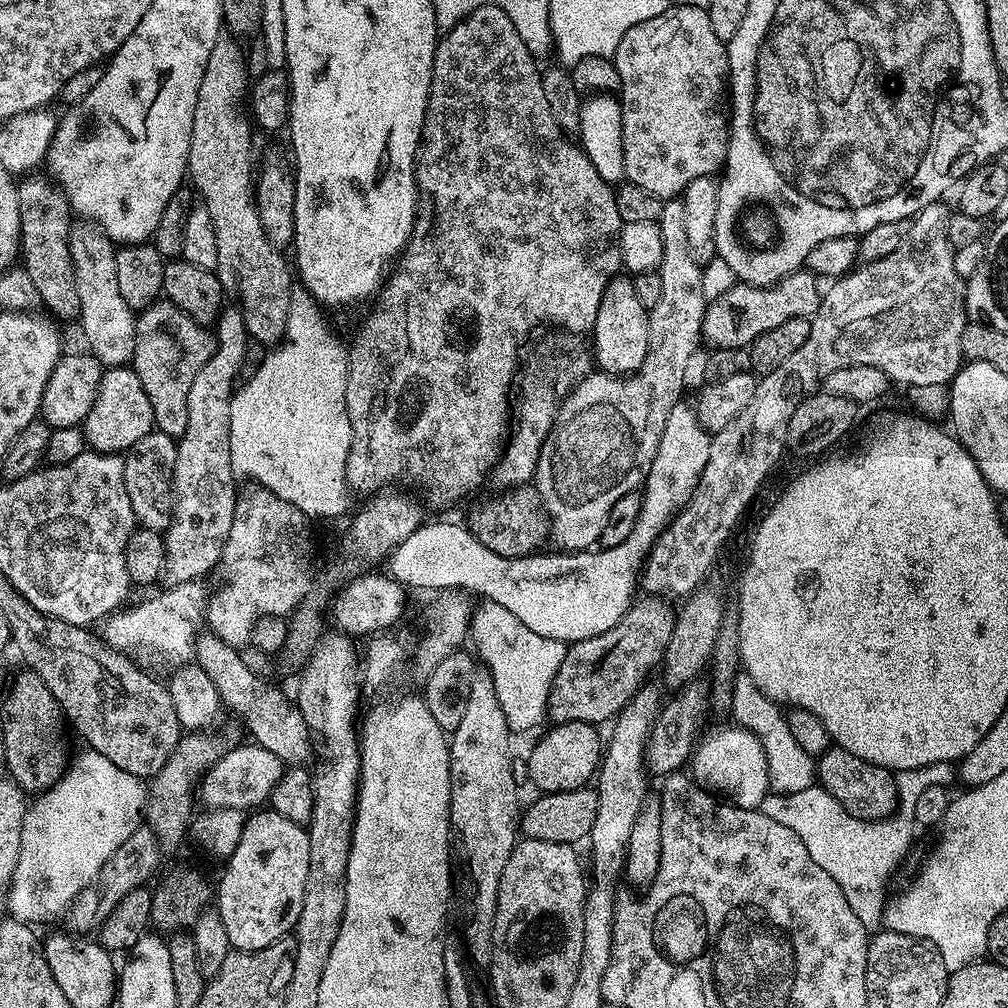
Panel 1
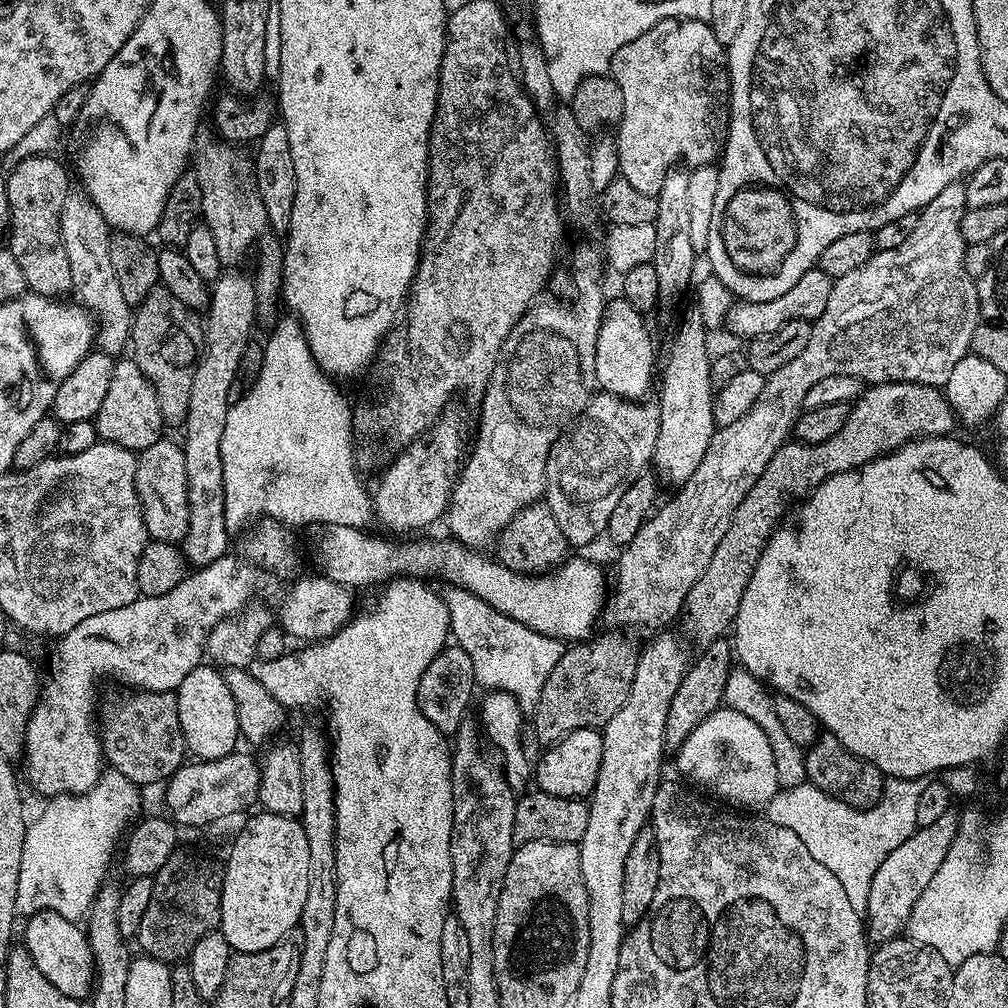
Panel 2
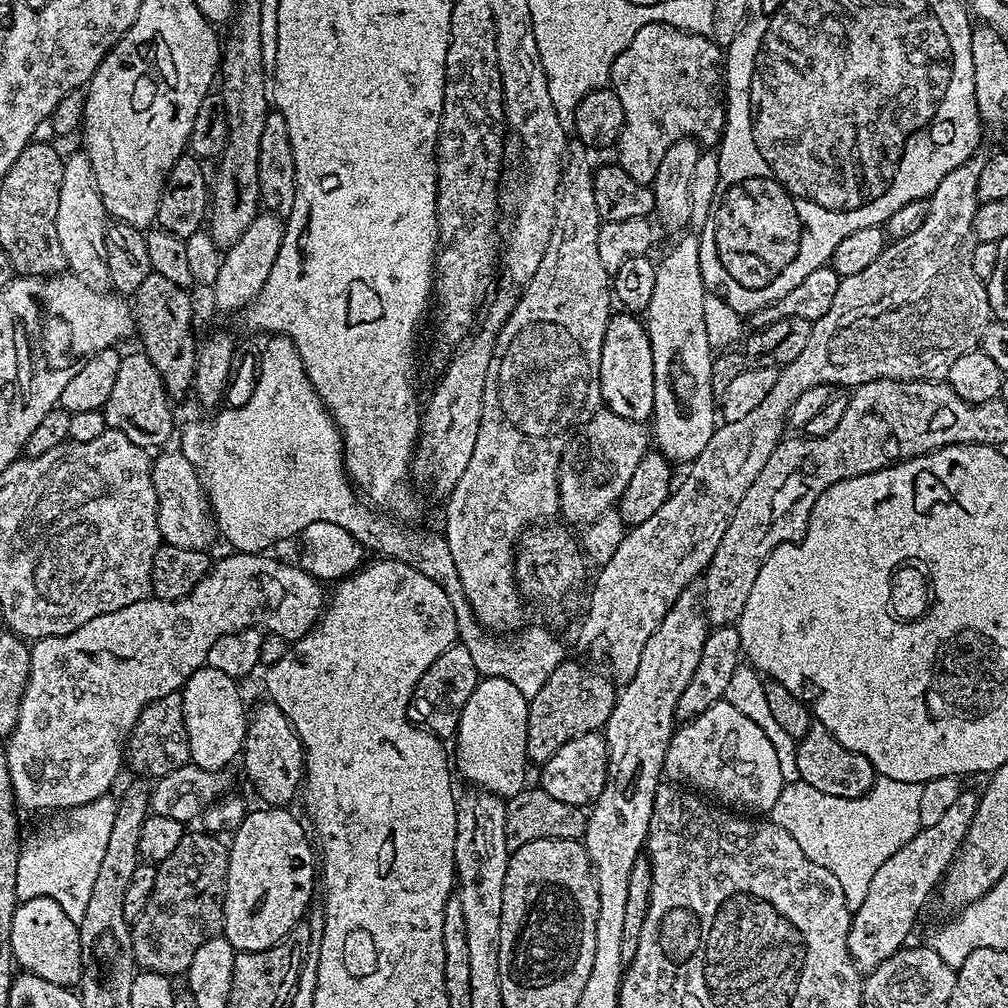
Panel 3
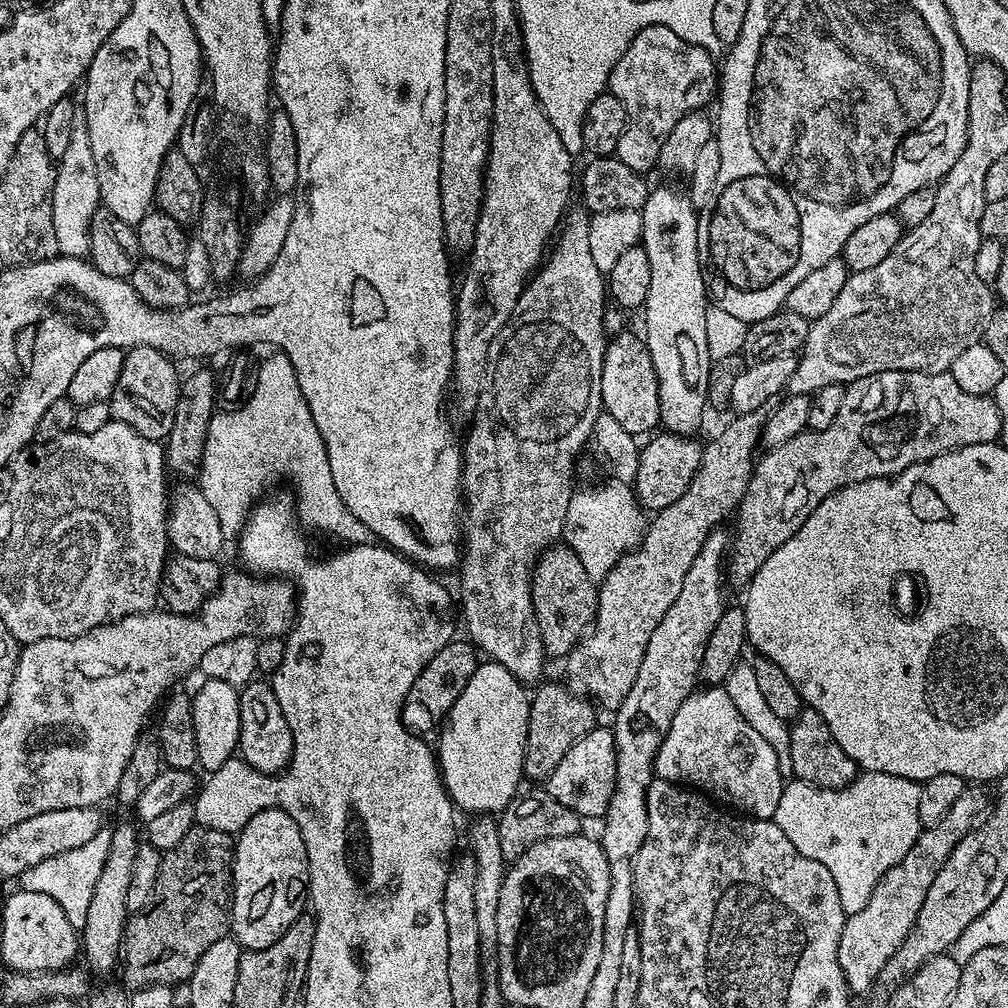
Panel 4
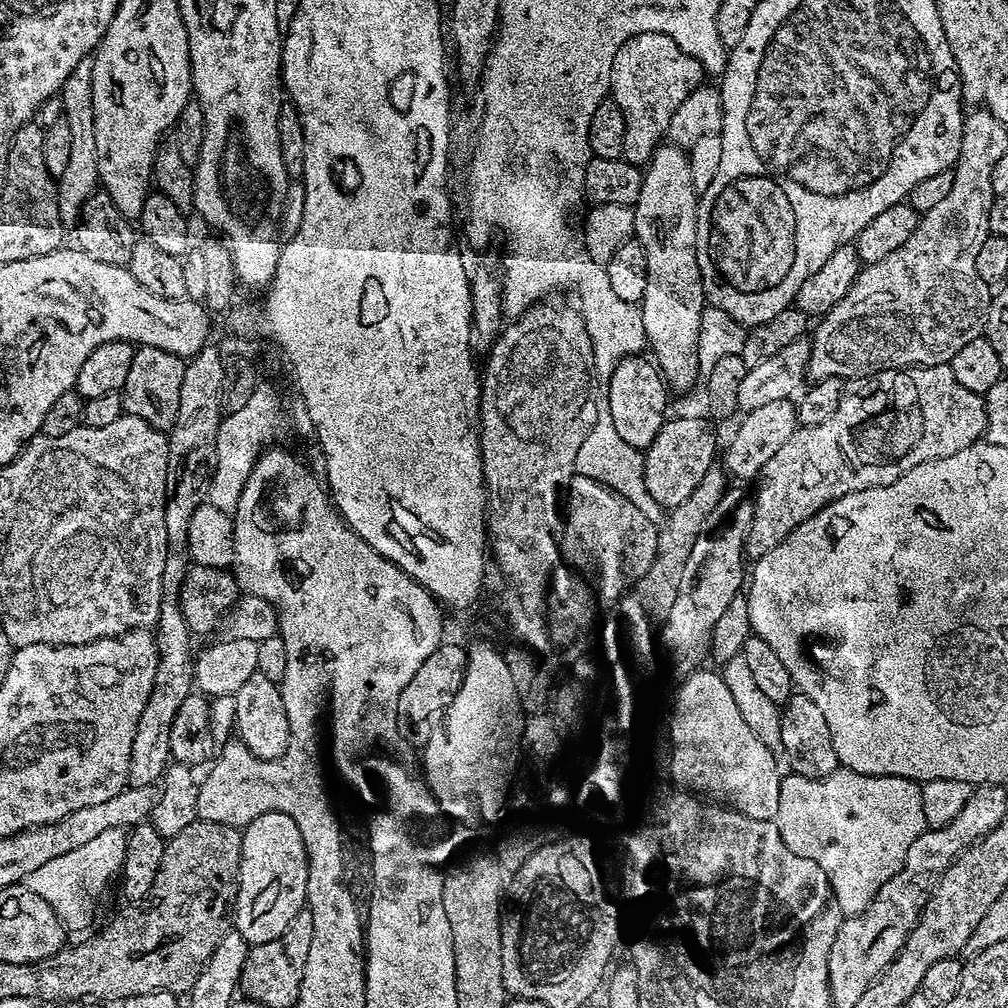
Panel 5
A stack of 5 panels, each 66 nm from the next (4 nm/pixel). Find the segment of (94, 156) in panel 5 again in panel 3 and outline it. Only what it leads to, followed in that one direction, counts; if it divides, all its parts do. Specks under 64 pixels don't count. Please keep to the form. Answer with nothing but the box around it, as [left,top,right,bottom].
[58,150,110,286]

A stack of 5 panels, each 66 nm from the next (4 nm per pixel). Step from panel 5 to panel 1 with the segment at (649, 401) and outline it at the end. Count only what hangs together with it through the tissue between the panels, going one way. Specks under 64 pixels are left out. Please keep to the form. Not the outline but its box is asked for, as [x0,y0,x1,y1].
[590,279,648,376]

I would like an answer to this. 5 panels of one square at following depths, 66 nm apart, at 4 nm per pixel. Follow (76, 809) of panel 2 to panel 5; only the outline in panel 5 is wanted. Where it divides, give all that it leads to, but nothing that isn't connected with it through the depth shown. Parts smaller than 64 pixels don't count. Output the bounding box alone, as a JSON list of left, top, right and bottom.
[26,828,122,933]

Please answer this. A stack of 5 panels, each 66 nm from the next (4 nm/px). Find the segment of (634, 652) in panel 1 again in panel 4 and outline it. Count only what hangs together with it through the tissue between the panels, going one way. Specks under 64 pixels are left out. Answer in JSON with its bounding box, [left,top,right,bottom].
[524,683,597,782]

